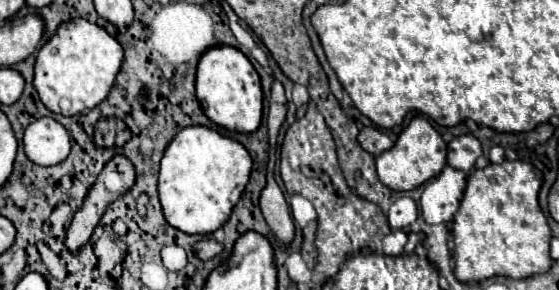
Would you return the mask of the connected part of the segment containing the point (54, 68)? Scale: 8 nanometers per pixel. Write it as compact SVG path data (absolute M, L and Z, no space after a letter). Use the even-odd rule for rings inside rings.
M73 18L61 24L55 36L39 50L33 86L51 112L77 116L83 110L95 108L109 96L121 64L123 46L117 42L117 38L85 18Z

